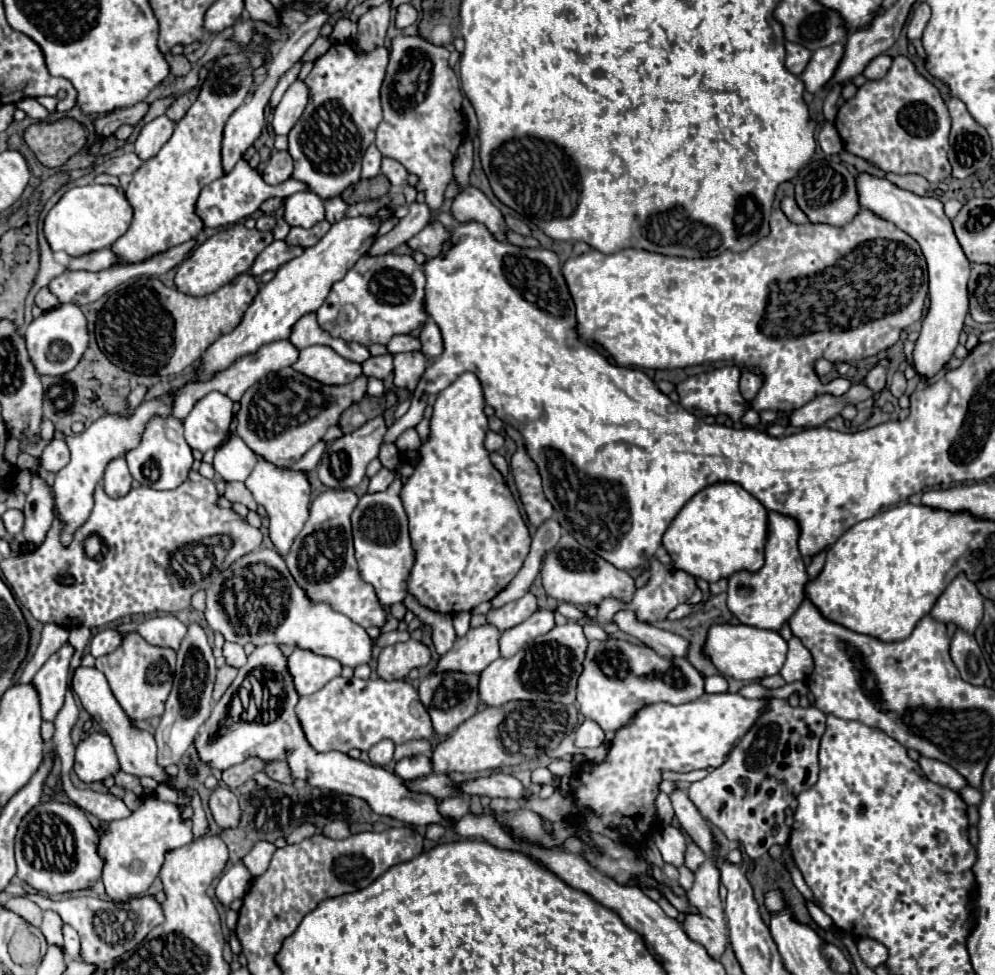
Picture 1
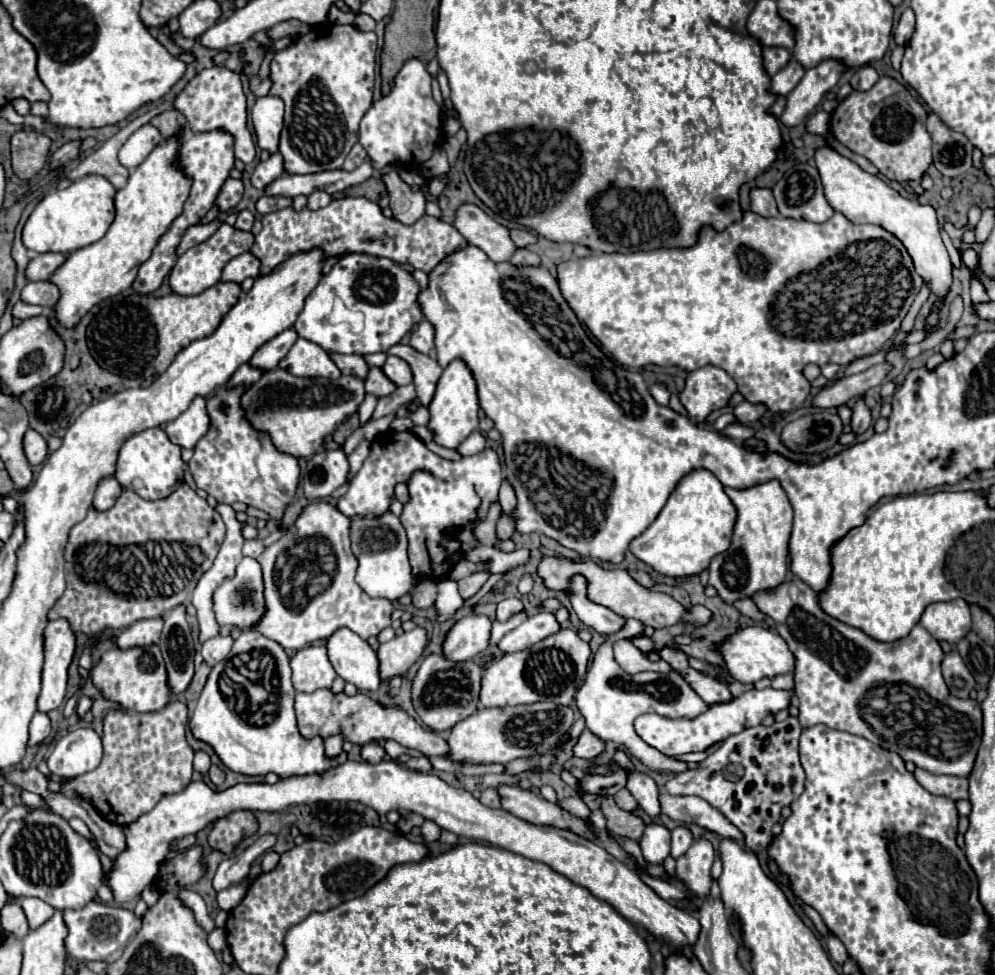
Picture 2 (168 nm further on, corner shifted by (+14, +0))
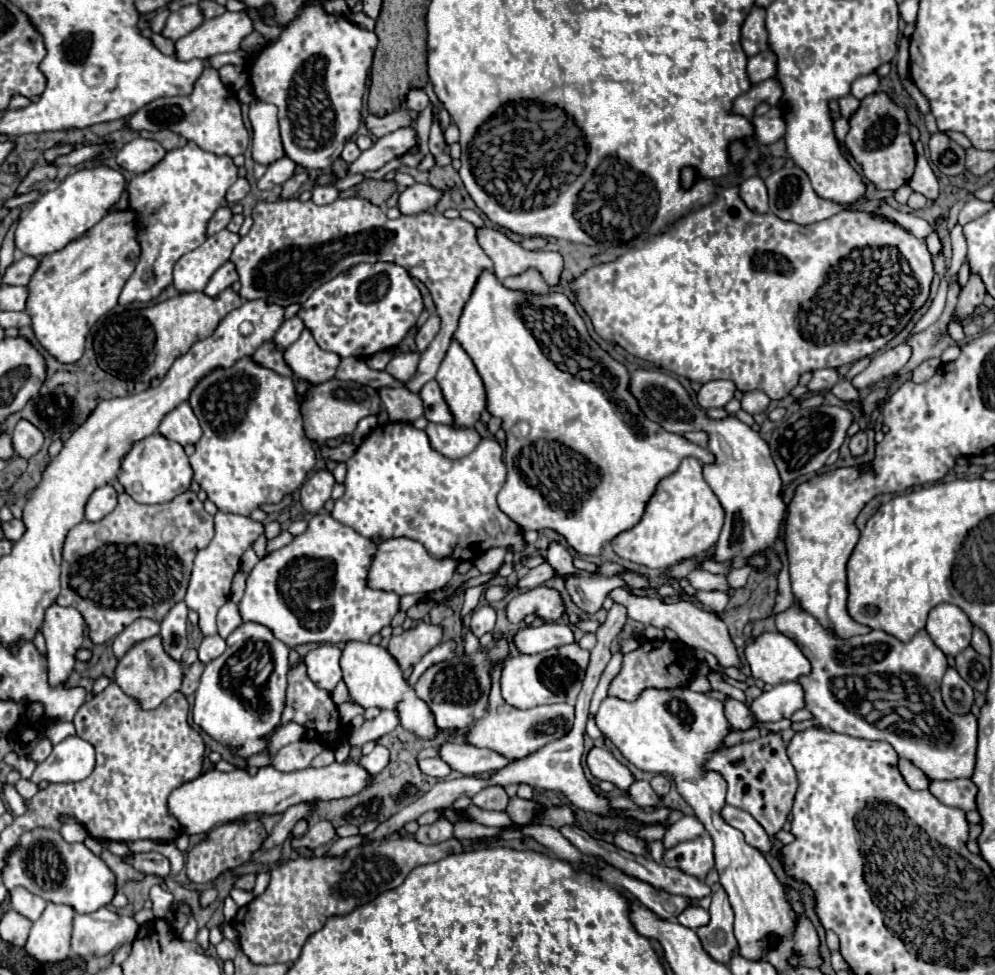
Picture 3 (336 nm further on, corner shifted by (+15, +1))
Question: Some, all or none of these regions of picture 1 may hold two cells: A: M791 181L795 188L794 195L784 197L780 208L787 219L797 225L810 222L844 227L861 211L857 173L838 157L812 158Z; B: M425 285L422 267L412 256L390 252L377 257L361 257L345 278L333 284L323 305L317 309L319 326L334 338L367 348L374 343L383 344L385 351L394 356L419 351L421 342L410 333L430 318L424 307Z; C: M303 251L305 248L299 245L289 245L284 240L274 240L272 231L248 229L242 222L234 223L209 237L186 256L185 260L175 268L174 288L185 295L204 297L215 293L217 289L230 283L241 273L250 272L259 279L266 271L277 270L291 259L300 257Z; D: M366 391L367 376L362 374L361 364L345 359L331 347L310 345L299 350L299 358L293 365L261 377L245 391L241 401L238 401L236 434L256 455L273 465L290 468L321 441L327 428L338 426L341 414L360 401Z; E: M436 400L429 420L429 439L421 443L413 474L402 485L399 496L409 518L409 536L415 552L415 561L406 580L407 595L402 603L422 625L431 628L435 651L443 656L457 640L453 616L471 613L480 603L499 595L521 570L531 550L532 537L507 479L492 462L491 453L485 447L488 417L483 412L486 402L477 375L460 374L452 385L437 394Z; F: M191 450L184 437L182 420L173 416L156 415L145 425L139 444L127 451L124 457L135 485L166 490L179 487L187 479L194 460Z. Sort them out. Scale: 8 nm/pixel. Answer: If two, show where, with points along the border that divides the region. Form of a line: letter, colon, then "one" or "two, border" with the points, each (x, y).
A: two, border (793, 195), (794, 201), (809, 221)
B: two, border (409, 334), (394, 334), (385, 343), (385, 346)
C: two, border (273, 239), (254, 259), (250, 271)
D: two, border (290, 367), (324, 384), (347, 384), (362, 374)
E: two, border (407, 594), (410, 594), (420, 604), (434, 612), (450, 614), (452, 616)
F: one

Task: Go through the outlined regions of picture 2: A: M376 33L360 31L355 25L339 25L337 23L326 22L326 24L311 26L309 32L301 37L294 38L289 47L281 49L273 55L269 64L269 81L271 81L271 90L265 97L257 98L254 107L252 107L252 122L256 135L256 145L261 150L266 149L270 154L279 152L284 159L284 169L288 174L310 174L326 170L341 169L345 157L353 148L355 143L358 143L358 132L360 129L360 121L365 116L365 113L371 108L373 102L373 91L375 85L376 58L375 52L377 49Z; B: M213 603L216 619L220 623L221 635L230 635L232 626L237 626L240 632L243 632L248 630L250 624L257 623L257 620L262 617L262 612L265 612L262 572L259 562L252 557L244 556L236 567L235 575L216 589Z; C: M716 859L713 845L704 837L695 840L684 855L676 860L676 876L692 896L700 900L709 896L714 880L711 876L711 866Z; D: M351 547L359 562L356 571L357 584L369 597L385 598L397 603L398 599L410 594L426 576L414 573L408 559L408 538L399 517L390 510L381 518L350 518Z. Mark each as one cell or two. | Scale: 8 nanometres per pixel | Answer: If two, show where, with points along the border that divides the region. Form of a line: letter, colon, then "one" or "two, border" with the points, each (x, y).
A: two, border (268, 94), (278, 97), (283, 103), (283, 125), (279, 134), (278, 151)
B: one
C: one
D: one

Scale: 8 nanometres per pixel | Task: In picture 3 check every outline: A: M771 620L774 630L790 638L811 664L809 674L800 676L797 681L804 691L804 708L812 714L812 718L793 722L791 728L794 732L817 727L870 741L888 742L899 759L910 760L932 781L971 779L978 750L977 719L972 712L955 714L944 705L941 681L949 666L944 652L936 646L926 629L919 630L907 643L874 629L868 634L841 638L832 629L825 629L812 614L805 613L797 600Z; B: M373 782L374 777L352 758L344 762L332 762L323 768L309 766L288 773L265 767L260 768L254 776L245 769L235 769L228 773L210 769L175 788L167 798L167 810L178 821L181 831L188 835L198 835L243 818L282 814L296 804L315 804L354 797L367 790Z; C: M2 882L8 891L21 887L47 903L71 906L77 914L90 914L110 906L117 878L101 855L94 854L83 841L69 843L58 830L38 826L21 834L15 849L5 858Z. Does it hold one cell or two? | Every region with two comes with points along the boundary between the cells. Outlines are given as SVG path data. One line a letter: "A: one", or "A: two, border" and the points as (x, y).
A: one
B: one
C: one

